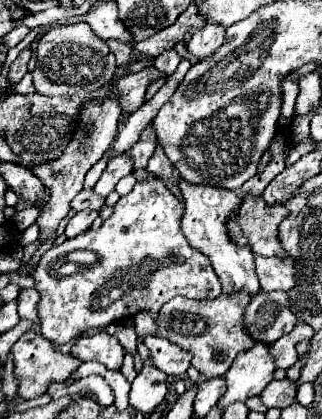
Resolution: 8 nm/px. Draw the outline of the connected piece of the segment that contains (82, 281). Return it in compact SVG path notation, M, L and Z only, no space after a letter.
M162 179L138 181L128 195L120 197L114 205L112 217L108 217L100 229L86 229L84 233L46 251L32 273L36 281L34 289L40 293L40 333L46 339L64 345L90 327L102 327L112 321L126 319L138 309L148 309L156 315L158 309L176 295L190 299L216 299L222 293L218 275L214 275L208 257L186 241L180 231L180 219L182 203L166 189Z

